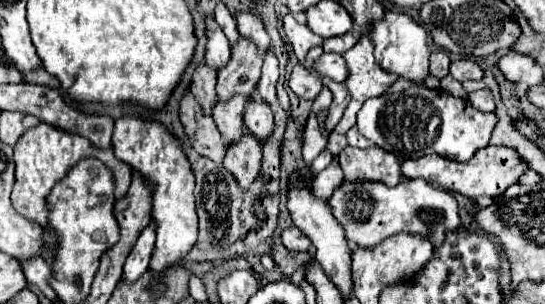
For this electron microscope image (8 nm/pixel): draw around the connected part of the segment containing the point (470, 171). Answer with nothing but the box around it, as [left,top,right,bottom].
[402,146,528,198]

